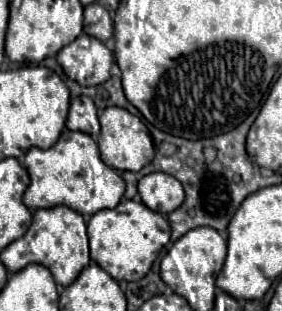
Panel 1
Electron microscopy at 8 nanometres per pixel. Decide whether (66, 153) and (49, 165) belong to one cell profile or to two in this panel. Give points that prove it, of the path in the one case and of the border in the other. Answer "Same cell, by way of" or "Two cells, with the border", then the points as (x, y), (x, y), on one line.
Same cell, by way of (62, 162)

